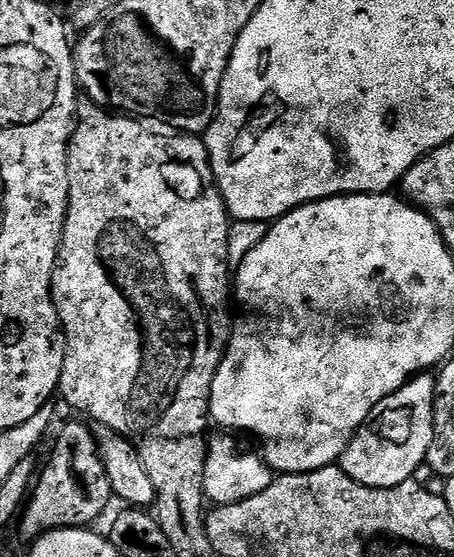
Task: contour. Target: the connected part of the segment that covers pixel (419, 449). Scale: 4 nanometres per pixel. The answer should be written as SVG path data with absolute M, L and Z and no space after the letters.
M421 372L403 386L398 392L386 396L370 412L368 421L359 426L350 444L345 448L344 454L338 463L341 470L358 484L366 484L370 488L394 488L403 482L413 481L419 466L423 467L428 460L428 449L434 440L434 412L436 411L436 383L437 379L431 373Z

